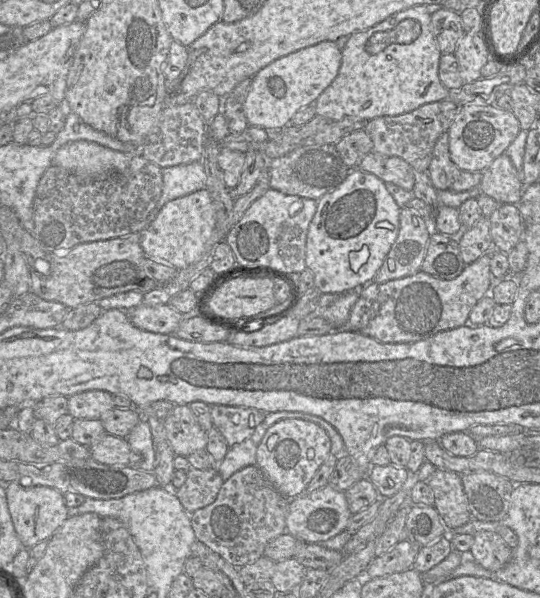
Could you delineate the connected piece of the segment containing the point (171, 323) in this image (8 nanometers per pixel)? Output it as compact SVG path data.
M140 304L126 312L135 327L164 335L174 334L183 320L183 314L168 304L152 307Z

